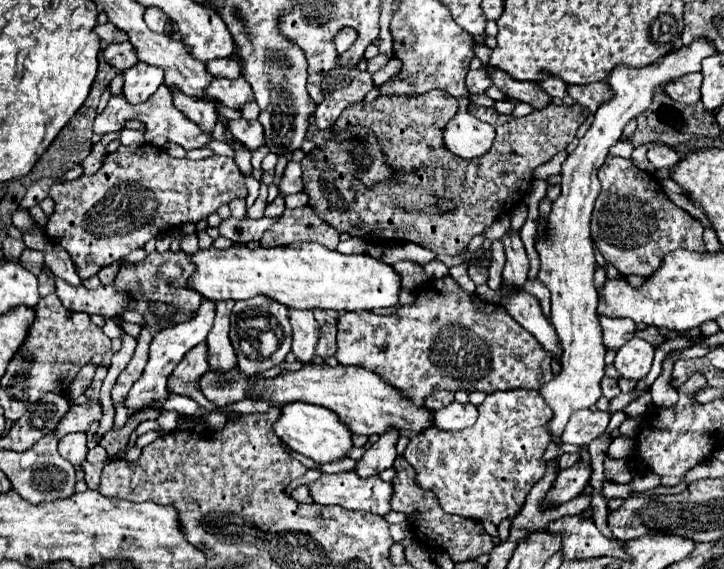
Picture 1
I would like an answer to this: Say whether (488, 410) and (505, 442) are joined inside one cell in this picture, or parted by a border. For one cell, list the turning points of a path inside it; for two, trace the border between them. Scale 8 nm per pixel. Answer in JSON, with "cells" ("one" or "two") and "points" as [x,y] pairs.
{"cells":"one","points":[[500,425]]}

